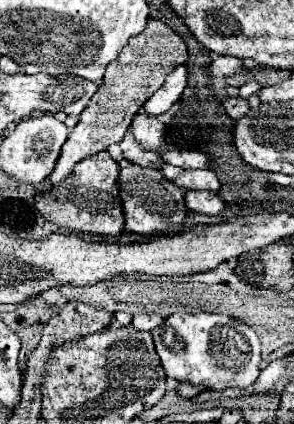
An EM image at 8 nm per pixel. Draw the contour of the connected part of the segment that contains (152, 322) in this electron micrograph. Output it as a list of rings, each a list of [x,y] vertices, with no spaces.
[[[135,314],[131,324],[133,324],[133,328],[135,328],[135,330],[151,332],[151,330],[155,330],[161,322],[163,322],[163,318],[159,318],[157,314]]]

